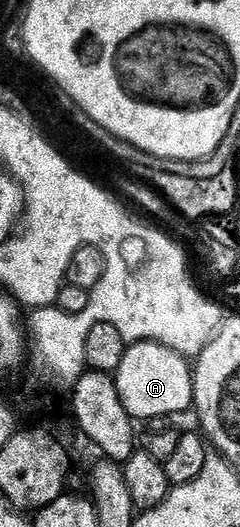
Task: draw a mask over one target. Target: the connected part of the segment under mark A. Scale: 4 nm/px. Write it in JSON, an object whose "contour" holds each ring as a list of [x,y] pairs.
{"contour":[[[134,342],[129,345],[122,364],[114,375],[118,396],[133,420],[168,418],[171,414],[191,411],[193,367],[183,354],[174,352],[158,342]]]}

